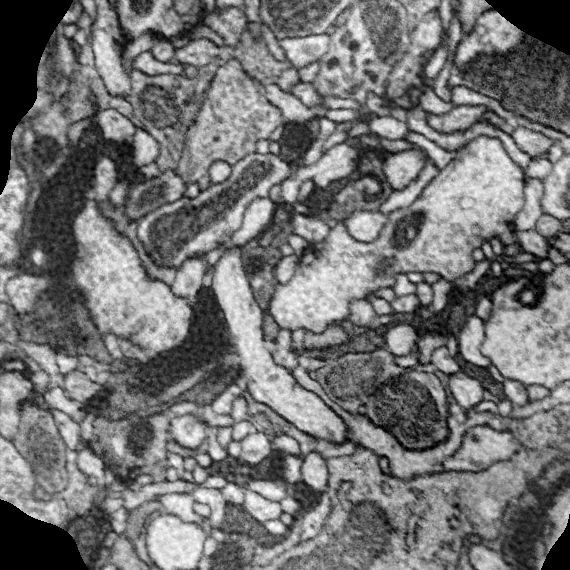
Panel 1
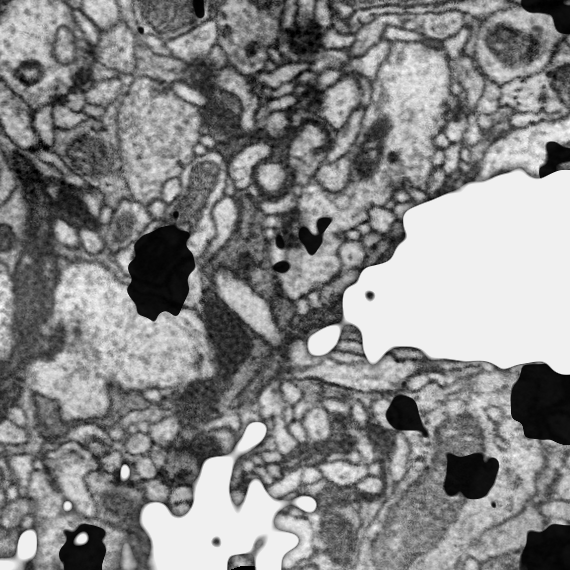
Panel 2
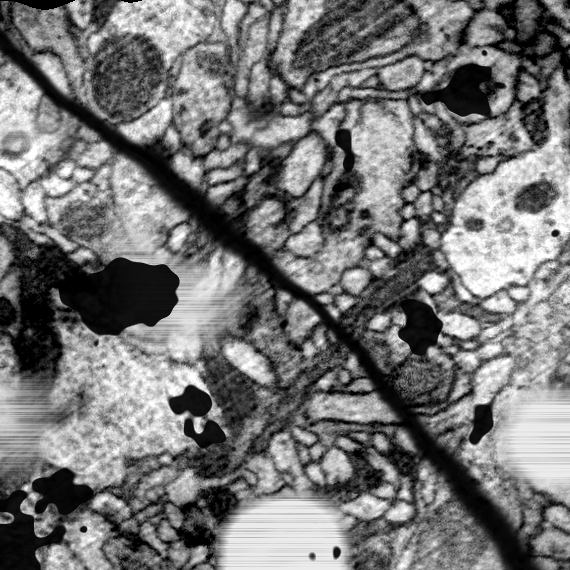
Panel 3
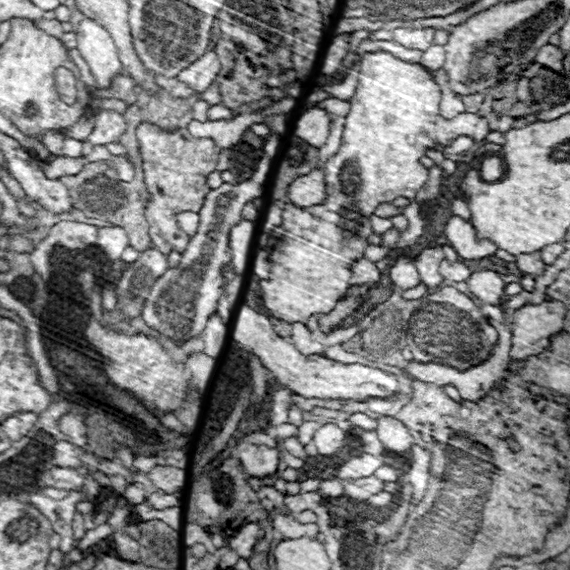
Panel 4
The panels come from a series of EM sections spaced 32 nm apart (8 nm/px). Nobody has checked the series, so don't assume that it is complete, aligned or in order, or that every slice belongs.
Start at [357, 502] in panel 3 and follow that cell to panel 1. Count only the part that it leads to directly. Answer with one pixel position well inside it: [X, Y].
[257, 507]

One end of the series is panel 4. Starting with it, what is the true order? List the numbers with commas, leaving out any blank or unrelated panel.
4, 1, 2, 3

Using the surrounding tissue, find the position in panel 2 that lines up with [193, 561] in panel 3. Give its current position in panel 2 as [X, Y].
[171, 500]

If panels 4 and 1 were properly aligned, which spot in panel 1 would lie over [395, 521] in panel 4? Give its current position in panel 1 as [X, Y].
[275, 555]

